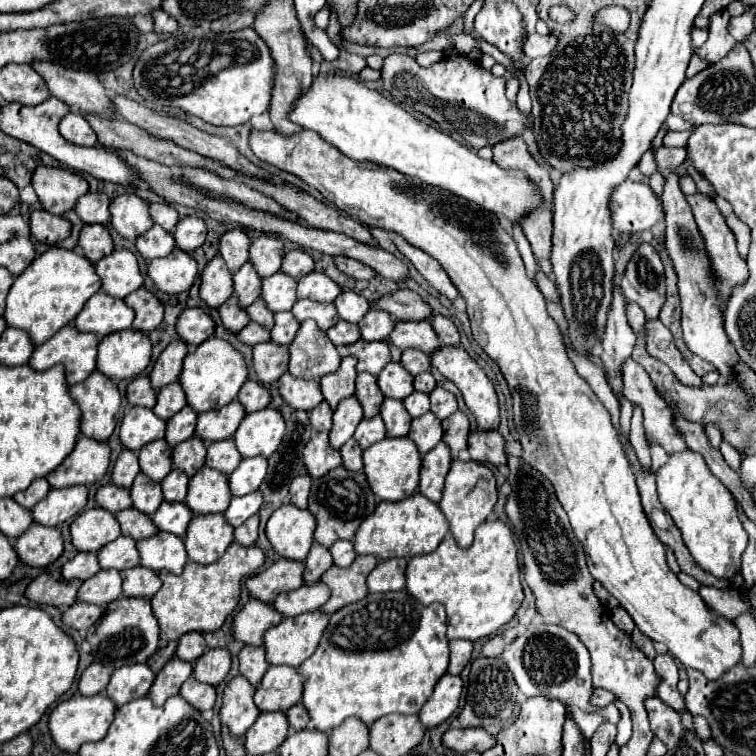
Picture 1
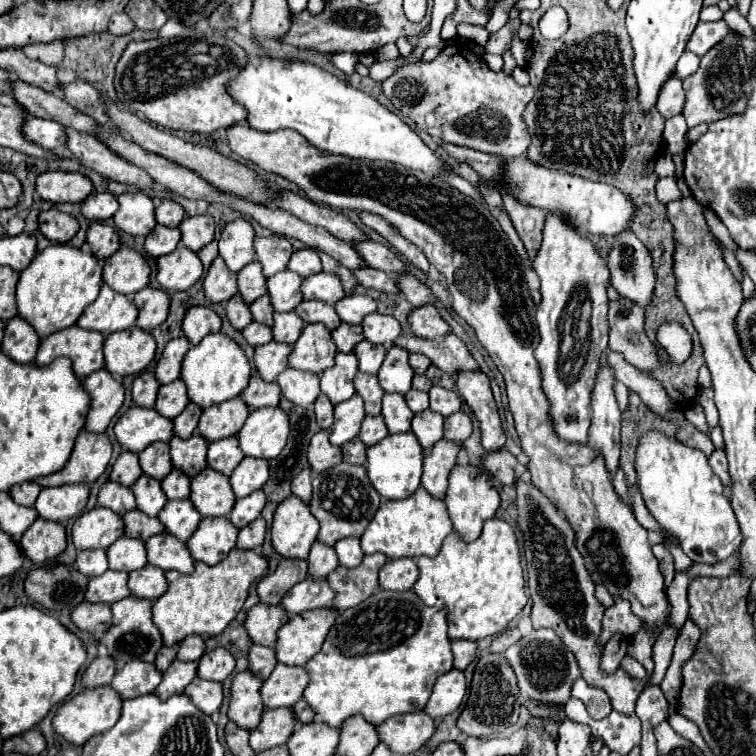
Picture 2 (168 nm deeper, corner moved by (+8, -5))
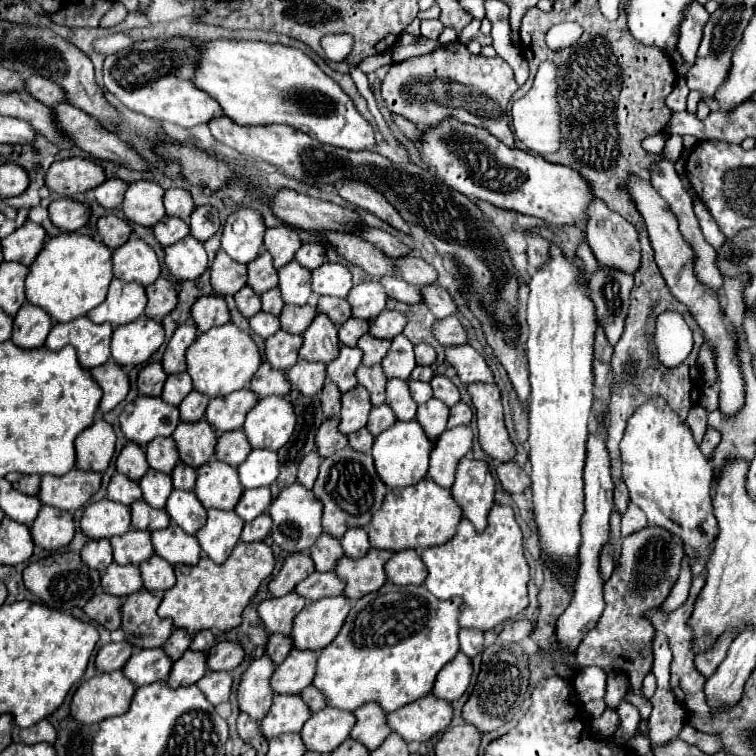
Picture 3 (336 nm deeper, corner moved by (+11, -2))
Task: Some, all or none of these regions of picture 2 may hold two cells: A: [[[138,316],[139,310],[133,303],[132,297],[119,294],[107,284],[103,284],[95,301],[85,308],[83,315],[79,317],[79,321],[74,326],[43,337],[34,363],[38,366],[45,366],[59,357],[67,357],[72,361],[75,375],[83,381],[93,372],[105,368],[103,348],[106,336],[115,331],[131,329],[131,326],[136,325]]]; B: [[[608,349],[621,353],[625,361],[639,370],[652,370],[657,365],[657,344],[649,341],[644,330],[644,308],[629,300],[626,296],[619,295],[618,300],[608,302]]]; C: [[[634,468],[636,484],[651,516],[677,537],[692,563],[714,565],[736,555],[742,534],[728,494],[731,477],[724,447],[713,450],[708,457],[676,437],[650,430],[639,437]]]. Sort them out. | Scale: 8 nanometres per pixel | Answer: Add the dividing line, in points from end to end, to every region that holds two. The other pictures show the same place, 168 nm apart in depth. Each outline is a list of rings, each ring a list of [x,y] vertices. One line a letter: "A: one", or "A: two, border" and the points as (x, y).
A: two, border (75, 323), (85, 329), (99, 331), (105, 337)
B: one
C: two, border (708, 457), (708, 465), (727, 491)

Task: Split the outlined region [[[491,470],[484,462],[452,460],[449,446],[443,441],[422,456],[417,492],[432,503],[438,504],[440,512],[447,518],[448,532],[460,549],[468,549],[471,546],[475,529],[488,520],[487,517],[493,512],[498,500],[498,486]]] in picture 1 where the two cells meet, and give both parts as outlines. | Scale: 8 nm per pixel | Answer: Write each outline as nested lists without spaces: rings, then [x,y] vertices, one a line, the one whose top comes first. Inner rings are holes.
[[[439,442],[429,453],[422,456],[418,494],[438,504],[442,497],[445,477],[452,463],[449,446]]]
[[[452,460],[449,472],[445,477],[442,497],[438,501],[438,508],[444,518],[447,518],[448,532],[460,549],[468,549],[474,539],[474,532],[478,525],[488,520],[493,507],[498,500],[498,486],[494,473],[487,463],[475,460]]]

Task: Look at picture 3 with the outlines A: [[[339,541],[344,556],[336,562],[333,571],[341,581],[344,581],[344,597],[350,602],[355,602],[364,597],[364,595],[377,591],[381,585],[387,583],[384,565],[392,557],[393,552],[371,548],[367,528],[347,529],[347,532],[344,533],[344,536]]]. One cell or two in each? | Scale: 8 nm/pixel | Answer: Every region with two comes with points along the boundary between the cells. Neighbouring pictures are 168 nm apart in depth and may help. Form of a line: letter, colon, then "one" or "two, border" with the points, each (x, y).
A: two, border (371, 548), (363, 557), (354, 559), (344, 556)

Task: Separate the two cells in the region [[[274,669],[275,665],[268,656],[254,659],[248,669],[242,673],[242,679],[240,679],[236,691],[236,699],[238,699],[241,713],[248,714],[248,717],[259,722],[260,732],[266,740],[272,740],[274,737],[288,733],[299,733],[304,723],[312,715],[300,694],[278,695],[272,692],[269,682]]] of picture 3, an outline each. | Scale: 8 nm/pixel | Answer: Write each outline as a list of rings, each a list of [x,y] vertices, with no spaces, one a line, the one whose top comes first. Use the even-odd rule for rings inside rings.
[[[268,656],[254,659],[242,673],[242,679],[238,683],[238,707],[241,713],[248,714],[248,717],[257,722],[267,715],[273,703],[275,693],[272,692],[269,682],[274,669],[275,665]]]
[[[299,695],[273,697],[271,709],[259,721],[260,732],[266,740],[288,733],[299,733],[312,712]]]

